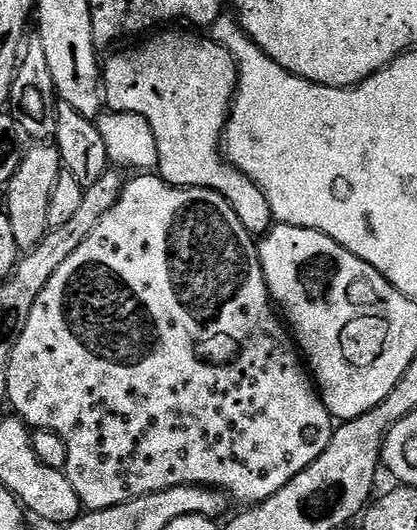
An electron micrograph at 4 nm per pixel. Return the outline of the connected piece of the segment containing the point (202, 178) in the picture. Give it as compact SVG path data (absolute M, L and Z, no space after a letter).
M166 29L158 34L150 37L155 39L147 38L142 41L147 43L142 43L131 51L122 51L119 55L112 56L107 63L105 60L102 67L105 106L110 111L145 117L158 146L156 171L165 183L171 183L174 187L203 187L220 193L226 198L228 205L232 205L244 229L248 229L255 237L261 236L276 223L272 209L268 205L268 197L264 197L261 189L244 172L236 170L228 162L222 148L226 122L230 120L234 97L238 94L238 66L232 53L228 53L228 49L221 47L215 39L201 39L198 36L201 34L191 33L186 29Z

